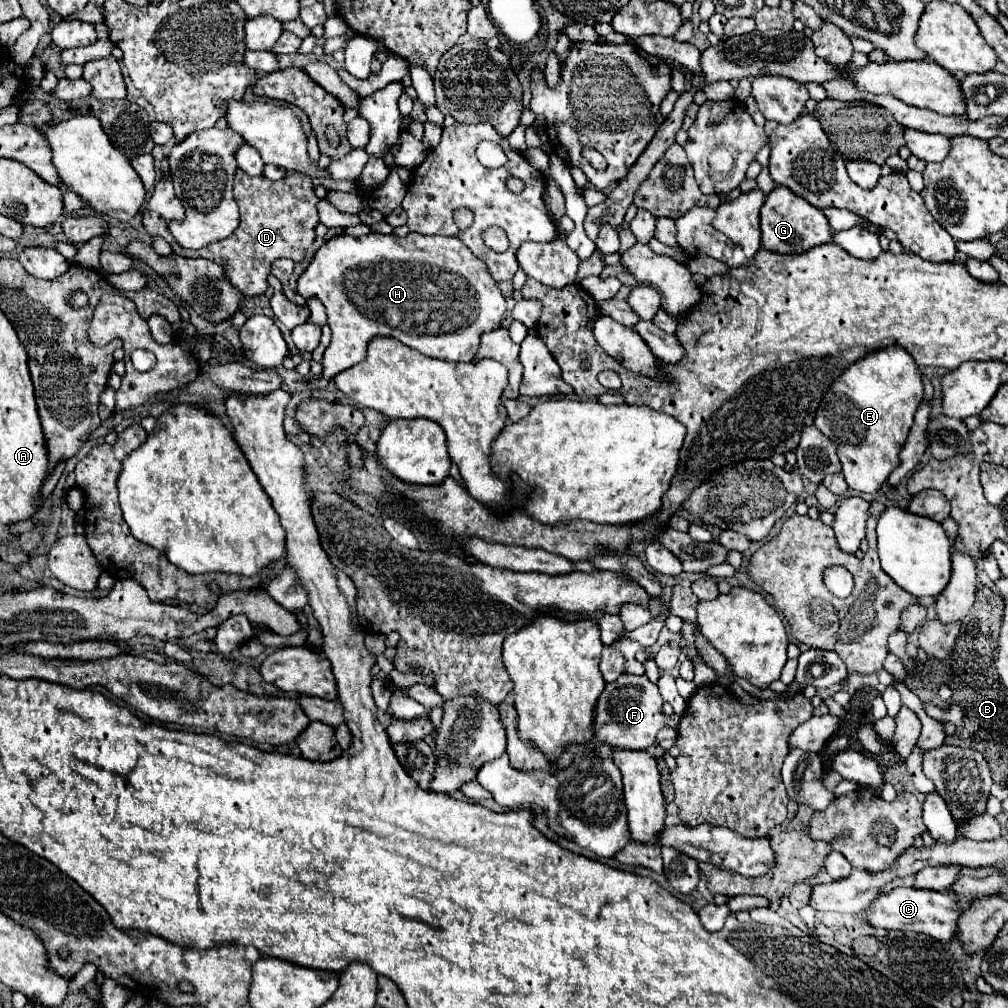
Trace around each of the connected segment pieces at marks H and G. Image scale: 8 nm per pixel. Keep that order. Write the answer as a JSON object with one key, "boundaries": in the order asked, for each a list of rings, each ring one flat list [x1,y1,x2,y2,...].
{"boundaries":[[[369,233,363,237,335,235,319,247,309,267,297,279,297,293,305,299,315,297,325,305,327,323,333,333,321,361,323,376,309,381,316,389,325,389,337,373,363,361,367,343,375,335,395,337,403,345,417,349,427,357,445,361,473,361,479,347,479,337,485,331,499,329,507,311,507,301,497,287,497,281,487,273,487,265,483,265,483,261,479,261,471,249,459,241,459,237,417,233,409,233,403,239,379,233]],[[775,187,761,207,761,247,781,255,801,255,811,247,829,243,833,229,823,211,809,205,803,197,789,193,785,187]]]}

